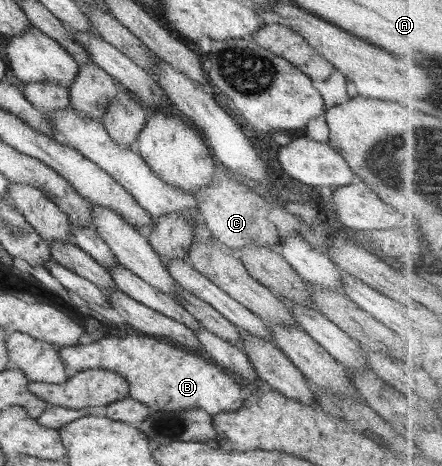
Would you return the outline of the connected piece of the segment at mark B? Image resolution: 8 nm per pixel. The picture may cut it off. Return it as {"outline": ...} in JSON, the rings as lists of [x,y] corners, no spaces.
{"outline":[[[140,333],[126,335],[125,337],[110,337],[103,338],[99,342],[93,342],[93,344],[87,344],[87,346],[83,344],[83,346],[73,345],[69,348],[61,347],[59,348],[59,355],[61,355],[61,361],[65,362],[65,370],[70,378],[87,369],[107,369],[119,373],[130,384],[130,398],[145,404],[150,409],[150,414],[155,412],[180,412],[181,410],[198,408],[213,416],[239,410],[245,403],[243,394],[241,394],[244,386],[235,382],[234,376],[230,376],[230,373],[221,366],[208,362],[205,356],[200,355],[199,352],[179,347],[171,342],[149,335]]]}

